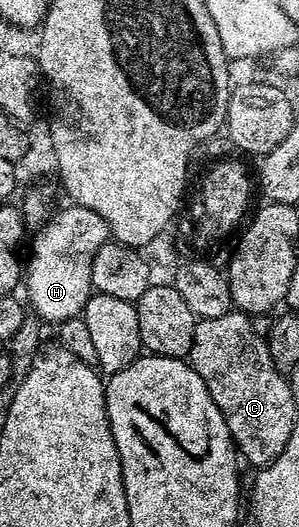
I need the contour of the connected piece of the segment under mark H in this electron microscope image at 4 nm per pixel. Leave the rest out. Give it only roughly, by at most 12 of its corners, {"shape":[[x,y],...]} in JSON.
{"shape":[[67,204],[25,262],[39,318],[78,318],[91,299],[105,220]]}

